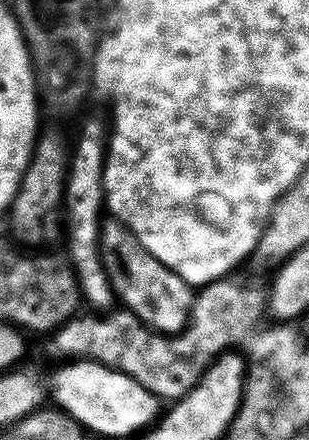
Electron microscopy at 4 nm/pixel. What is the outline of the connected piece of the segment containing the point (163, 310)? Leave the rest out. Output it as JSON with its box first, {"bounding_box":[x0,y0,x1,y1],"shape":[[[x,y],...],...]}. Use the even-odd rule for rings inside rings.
{"bounding_box":[101,222,196,335],"shape":[[[104,222],[101,227],[101,250],[108,260],[119,258],[119,263],[123,266],[110,272],[111,286],[115,289],[118,302],[123,303],[122,306],[144,327],[150,327],[152,331],[161,335],[178,335],[191,320],[191,308],[195,305],[196,292],[176,271],[157,261],[157,257],[153,257],[149,249],[145,249],[145,245],[141,245],[141,241],[137,241],[137,237],[123,223],[110,222]]]}

